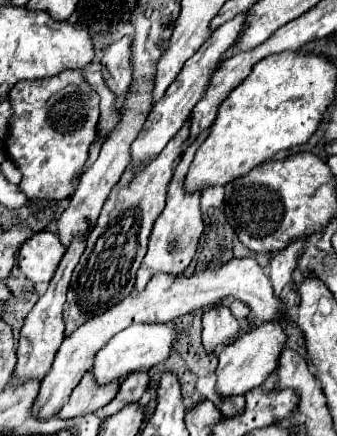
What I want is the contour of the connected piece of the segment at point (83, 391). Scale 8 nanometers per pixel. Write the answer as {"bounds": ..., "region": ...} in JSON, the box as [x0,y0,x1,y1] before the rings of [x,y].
{"bounds":[59,373,119,419],"region":[[[85,373],[79,385],[71,391],[67,405],[61,407],[59,417],[73,419],[73,417],[81,417],[81,415],[99,411],[117,395],[117,391],[119,391],[119,381],[113,381],[109,385],[97,385],[91,373]]]}

